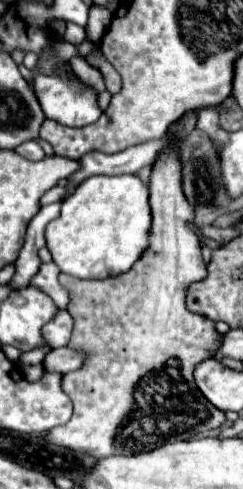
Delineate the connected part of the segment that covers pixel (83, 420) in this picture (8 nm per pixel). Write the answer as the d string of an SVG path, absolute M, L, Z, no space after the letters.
M197 117L183 121L183 137L171 141L171 149L155 161L149 177L149 205L151 205L151 233L149 247L141 253L139 261L119 277L99 281L79 281L59 273L59 283L69 291L67 311L75 319L75 329L69 341L71 349L85 353L85 365L77 371L63 375L63 391L73 403L73 415L63 427L49 431L47 439L55 445L87 453L95 459L111 455L137 455L151 451L163 443L185 441L191 435L211 431L225 423L225 413L213 407L193 381L193 369L199 361L209 359L209 351L219 347L221 335L213 329L213 321L195 315L185 307L185 293L193 281L205 277L205 263L201 259L201 243L195 233L195 209L183 197L183 169L179 143L195 129Z

